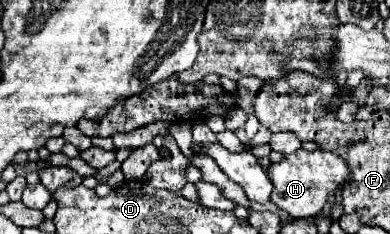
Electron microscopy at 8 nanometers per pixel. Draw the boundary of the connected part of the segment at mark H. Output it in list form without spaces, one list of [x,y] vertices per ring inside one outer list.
[[[299,148],[297,152],[285,156],[281,162],[271,164],[269,168],[269,180],[273,182],[273,204],[277,204],[281,210],[291,214],[293,218],[313,218],[317,216],[327,200],[335,196],[351,178],[351,172],[347,164],[327,150],[315,150],[307,152]]]

